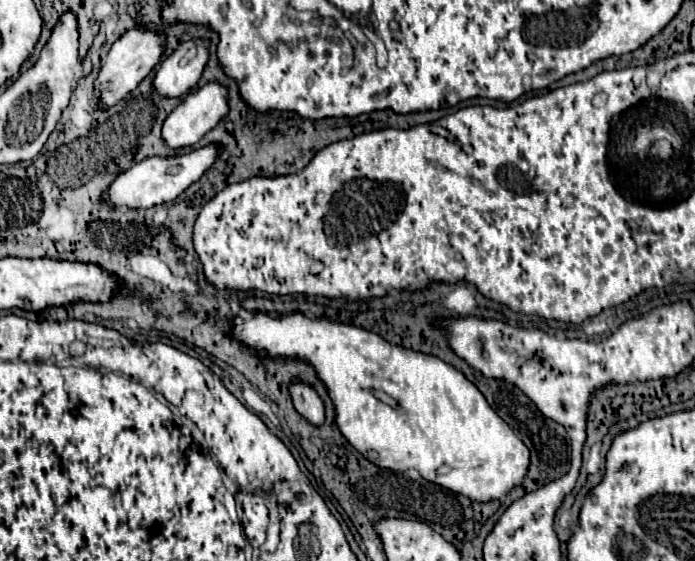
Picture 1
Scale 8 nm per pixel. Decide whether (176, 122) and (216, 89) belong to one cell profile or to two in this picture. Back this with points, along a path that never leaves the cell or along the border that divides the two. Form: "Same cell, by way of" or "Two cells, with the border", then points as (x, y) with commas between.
Same cell, by way of (196, 110)

